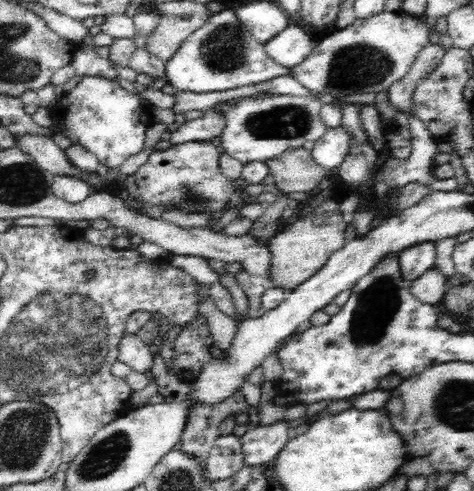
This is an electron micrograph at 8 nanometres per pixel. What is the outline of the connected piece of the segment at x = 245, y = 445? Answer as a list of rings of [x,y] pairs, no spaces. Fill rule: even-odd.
[[[284,419],[271,425],[250,426],[248,431],[240,437],[244,464],[253,467],[275,460],[290,438],[292,429],[288,423],[288,419]]]

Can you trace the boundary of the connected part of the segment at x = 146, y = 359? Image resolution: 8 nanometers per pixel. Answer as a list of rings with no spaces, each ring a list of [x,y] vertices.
[[[123,332],[119,342],[117,360],[128,364],[134,372],[146,374],[153,365],[153,355],[150,353],[149,345],[146,345],[138,335]]]

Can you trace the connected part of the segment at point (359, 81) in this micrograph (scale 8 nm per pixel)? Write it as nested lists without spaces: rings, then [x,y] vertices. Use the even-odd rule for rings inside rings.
[[[400,10],[382,11],[364,20],[356,19],[351,25],[319,39],[312,52],[289,69],[288,74],[312,93],[330,94],[334,98],[362,93],[378,95],[388,91],[389,86],[410,70],[429,40],[426,18],[416,19]]]

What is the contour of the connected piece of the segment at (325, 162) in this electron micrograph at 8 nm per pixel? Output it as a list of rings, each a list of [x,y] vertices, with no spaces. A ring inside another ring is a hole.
[[[340,125],[337,128],[328,129],[314,144],[314,149],[311,151],[313,160],[324,170],[339,167],[349,152],[351,138],[351,135]]]

